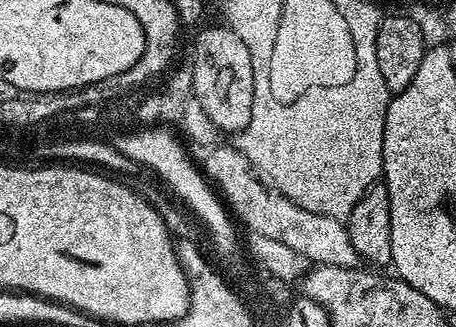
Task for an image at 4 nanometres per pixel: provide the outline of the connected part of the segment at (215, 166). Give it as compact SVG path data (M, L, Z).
M219 144L209 150L205 157L205 176L220 194L229 212L242 225L246 224L249 232L268 235L292 247L293 251L300 251L300 255L304 255L310 263L335 265L345 269L355 268L359 264L356 247L352 247L352 239L348 239L346 226L339 218L313 213L292 203L292 199L288 199L285 193L274 188L269 180L263 179L255 165L233 144Z

